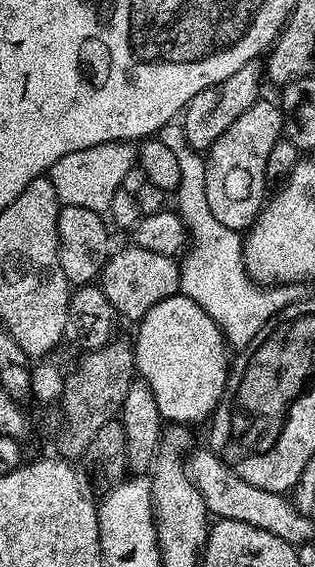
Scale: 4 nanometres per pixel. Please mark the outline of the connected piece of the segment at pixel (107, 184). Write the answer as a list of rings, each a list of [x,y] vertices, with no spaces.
[[[132,142],[104,143],[91,145],[91,149],[67,153],[67,157],[59,157],[59,161],[51,165],[47,177],[51,185],[55,185],[55,193],[62,205],[105,213],[111,205],[111,197],[126,186],[125,178],[136,167],[137,147]]]

